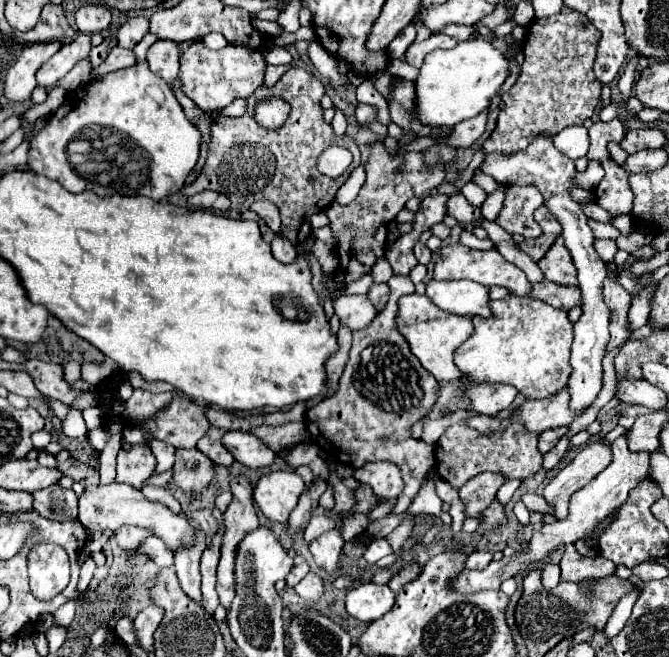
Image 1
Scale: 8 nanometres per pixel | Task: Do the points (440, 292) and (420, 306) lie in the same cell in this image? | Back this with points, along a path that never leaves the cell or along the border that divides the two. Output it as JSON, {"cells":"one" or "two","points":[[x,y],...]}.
{"cells":"two","points":[[425,295],[439,309],[442,309],[447,313],[452,313],[453,315],[467,316],[471,318]]}

